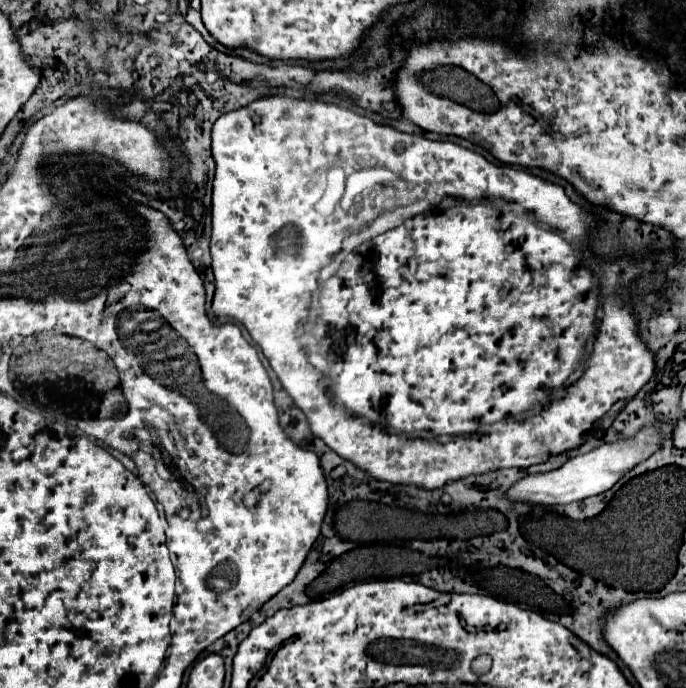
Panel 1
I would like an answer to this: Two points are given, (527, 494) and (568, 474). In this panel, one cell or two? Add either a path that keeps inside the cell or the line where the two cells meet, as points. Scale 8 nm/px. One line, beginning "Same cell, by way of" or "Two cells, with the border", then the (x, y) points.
Same cell, by way of (528, 492)

